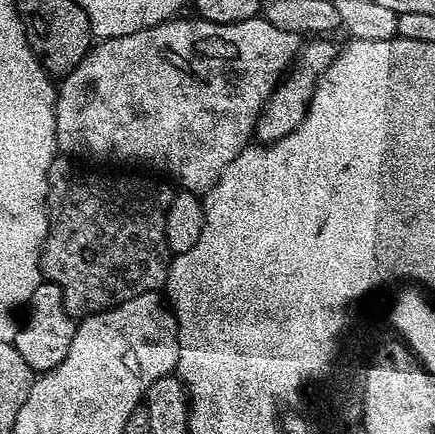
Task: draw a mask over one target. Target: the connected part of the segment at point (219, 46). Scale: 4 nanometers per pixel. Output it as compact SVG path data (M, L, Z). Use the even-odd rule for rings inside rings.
M177 16L168 22L160 22L158 26L131 32L131 36L98 41L89 53L83 56L79 65L60 79L55 108L55 136L57 149L62 155L76 156L78 159L98 158L101 162L113 162L118 158L121 162L134 162L137 166L149 165L153 170L162 170L163 173L170 174L174 178L172 181L182 191L198 196L209 193L210 188L219 180L223 168L227 168L227 164L231 164L231 160L235 160L235 156L239 156L239 152L243 152L246 146L250 145L257 128L257 119L265 109L265 101L271 97L274 88L286 71L296 63L303 45L303 38L300 34L283 32L275 28L275 24L268 22L264 16L248 18L235 24L215 24L196 16L181 17L185 16Z

